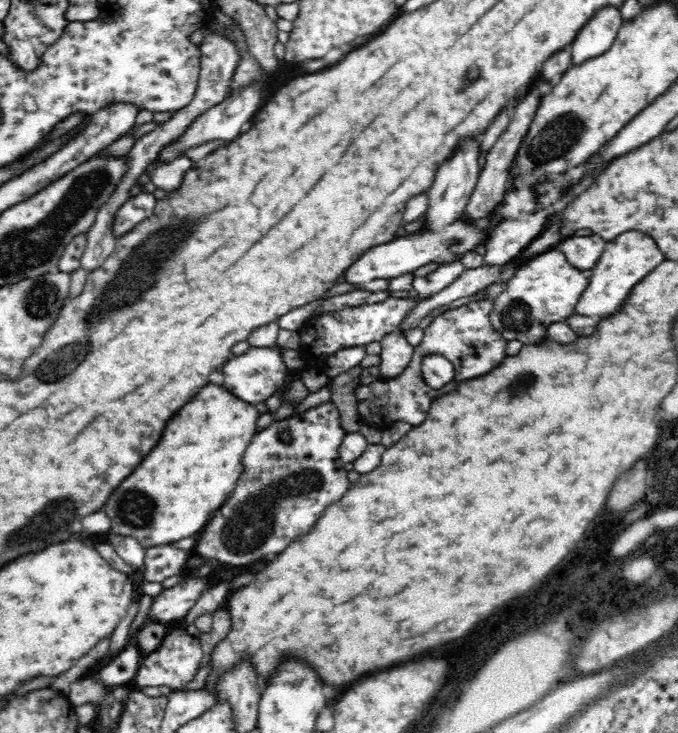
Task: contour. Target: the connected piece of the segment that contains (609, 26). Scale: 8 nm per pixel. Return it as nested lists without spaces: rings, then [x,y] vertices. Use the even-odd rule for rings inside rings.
[[[608,6],[598,10],[598,14],[594,14],[590,22],[586,22],[586,26],[568,47],[573,66],[588,62],[610,50],[622,26],[622,15],[618,7]]]

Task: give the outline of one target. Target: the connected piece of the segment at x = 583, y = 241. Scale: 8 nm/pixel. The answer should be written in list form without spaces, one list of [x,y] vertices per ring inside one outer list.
[[[591,233],[588,236],[572,235],[563,238],[556,248],[566,255],[566,259],[572,263],[572,266],[588,273],[602,256],[606,243],[607,241],[600,235]]]

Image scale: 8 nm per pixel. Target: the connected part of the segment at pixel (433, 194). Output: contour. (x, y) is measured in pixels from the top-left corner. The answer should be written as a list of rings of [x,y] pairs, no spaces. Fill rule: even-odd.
[[[472,138],[462,140],[460,146],[458,146],[458,150],[452,154],[452,158],[448,158],[442,164],[442,170],[438,170],[436,180],[434,180],[432,186],[427,190],[429,205],[425,212],[425,216],[427,217],[421,229],[437,231],[462,217],[481,174],[478,160],[480,160],[480,142],[472,140]]]

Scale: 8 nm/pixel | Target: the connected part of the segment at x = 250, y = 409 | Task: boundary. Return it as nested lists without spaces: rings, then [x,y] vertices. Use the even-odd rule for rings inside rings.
[[[224,385],[204,386],[192,402],[188,402],[166,426],[162,442],[146,456],[146,460],[114,490],[114,496],[106,502],[104,510],[112,520],[112,532],[122,536],[134,536],[146,549],[157,545],[168,545],[183,538],[196,538],[207,523],[228,500],[238,482],[244,465],[242,456],[256,432],[256,424],[261,416],[255,405],[243,401],[228,391]]]

